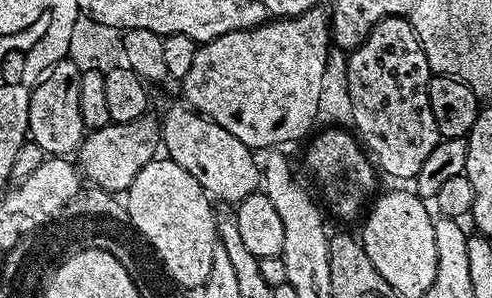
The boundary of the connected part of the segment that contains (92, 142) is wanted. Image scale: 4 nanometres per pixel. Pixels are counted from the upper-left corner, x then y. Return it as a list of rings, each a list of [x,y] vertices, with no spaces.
[[[146,114],[135,122],[126,124],[111,122],[102,128],[92,129],[82,140],[75,160],[79,165],[80,175],[92,187],[102,188],[104,192],[121,194],[129,189],[131,182],[135,182],[139,170],[143,170],[143,166],[150,164],[158,155],[160,144],[161,126],[158,117]]]

